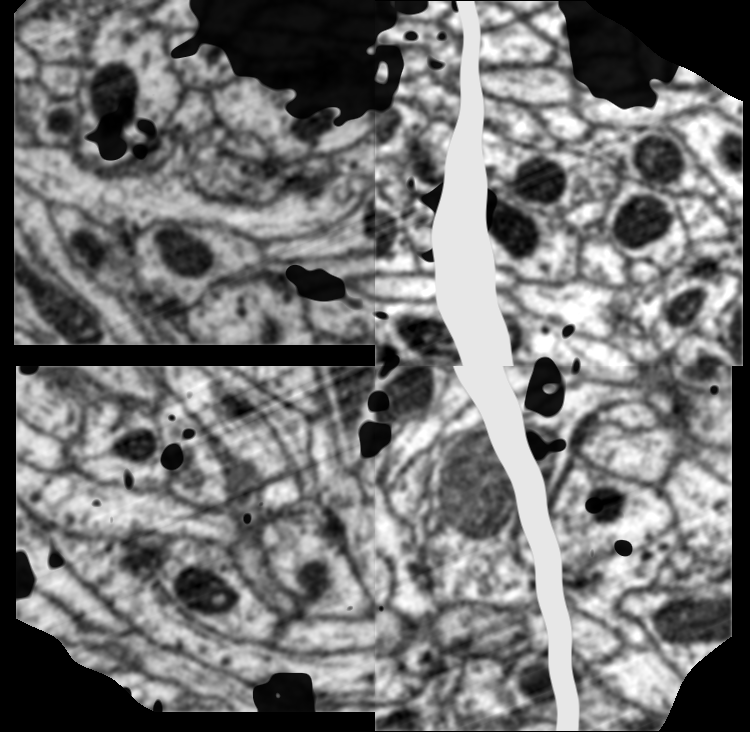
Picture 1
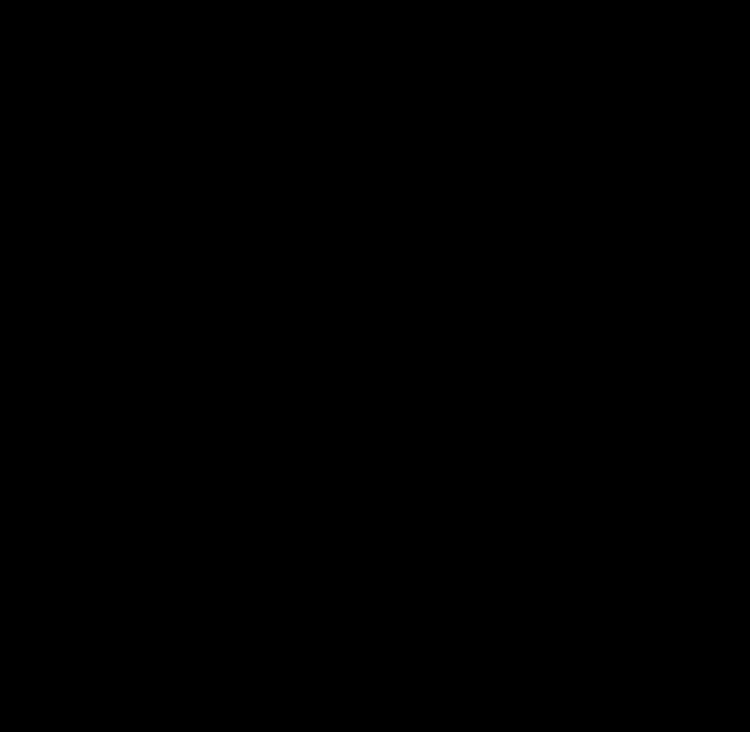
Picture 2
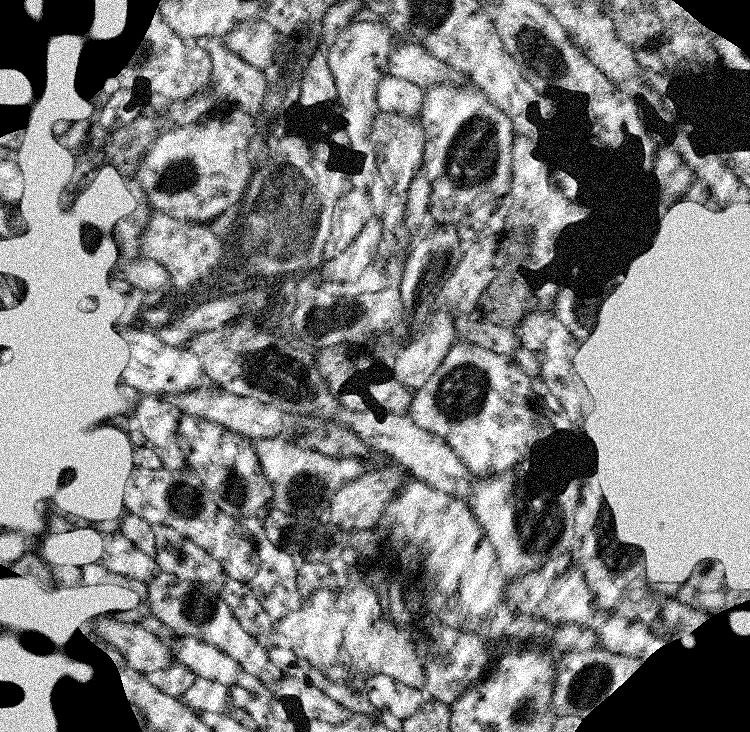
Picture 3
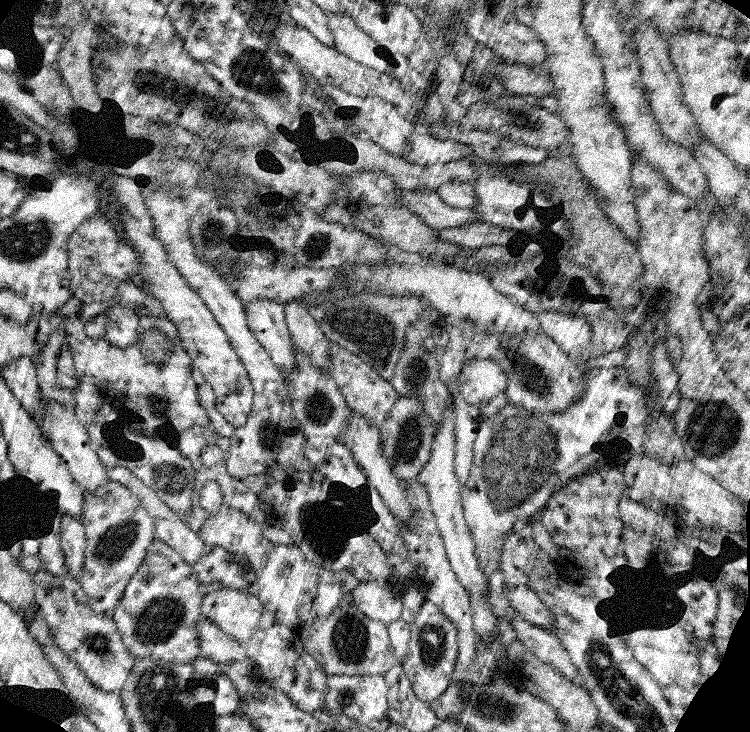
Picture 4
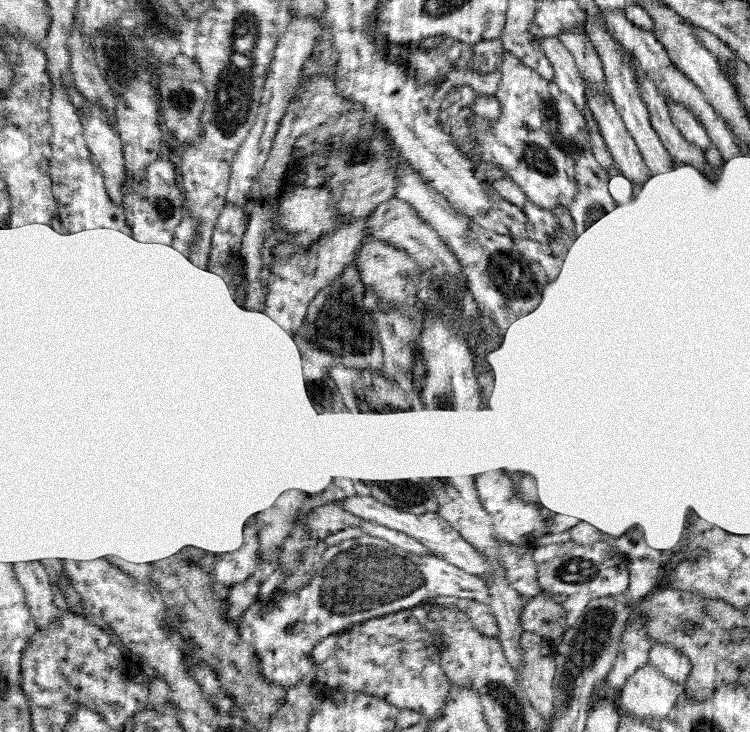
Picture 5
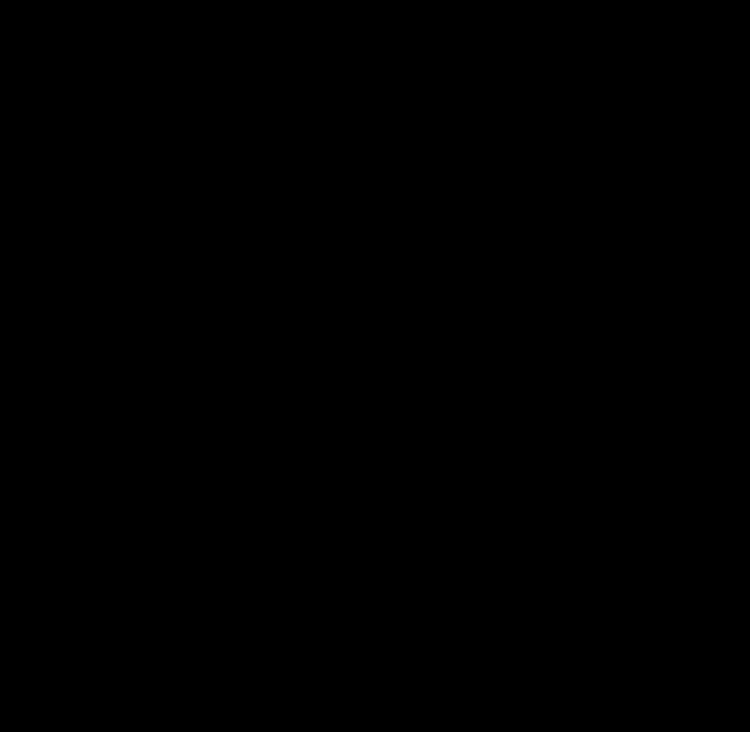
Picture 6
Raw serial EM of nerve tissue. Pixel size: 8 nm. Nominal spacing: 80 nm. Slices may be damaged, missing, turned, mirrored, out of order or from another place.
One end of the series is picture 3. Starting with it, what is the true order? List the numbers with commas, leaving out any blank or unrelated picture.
3, 1, 5, 4

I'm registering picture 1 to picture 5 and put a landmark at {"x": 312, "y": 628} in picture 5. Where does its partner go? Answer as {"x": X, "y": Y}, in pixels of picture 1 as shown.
{"x": 494, "y": 554}

